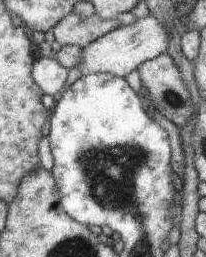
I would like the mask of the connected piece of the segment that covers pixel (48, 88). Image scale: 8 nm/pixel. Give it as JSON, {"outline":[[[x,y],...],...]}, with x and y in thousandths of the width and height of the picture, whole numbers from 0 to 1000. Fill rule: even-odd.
{"outline":[[[189,222],[155,257],[150,288],[160,311],[189,342],[204,342],[214,366],[267,374],[316,335],[325,296],[335,296],[335,268],[296,257],[257,226]]]}

